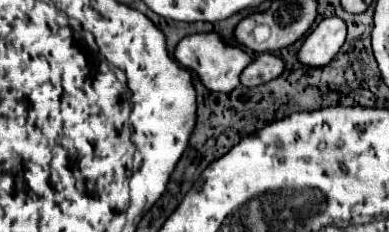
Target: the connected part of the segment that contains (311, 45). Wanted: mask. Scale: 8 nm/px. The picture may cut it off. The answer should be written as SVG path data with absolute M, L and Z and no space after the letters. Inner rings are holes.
M338 16L324 18L304 40L298 58L308 66L326 66L346 40L346 22Z

